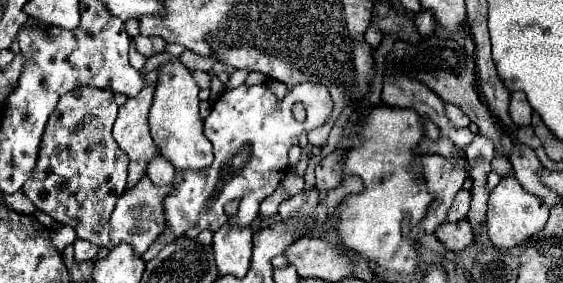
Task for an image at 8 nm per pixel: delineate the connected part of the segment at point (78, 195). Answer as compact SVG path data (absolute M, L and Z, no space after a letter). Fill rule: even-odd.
M79 87L65 93L47 121L37 167L23 185L23 193L39 211L75 227L79 239L87 239L97 247L109 245L109 217L127 181L129 161L111 137L115 117L117 103L107 89Z

